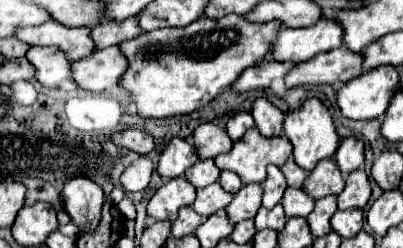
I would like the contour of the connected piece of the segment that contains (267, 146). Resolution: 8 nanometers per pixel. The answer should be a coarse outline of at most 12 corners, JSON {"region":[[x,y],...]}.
{"region":[[249,128],[215,164],[243,184],[265,180],[269,164],[283,166],[293,146]]}

